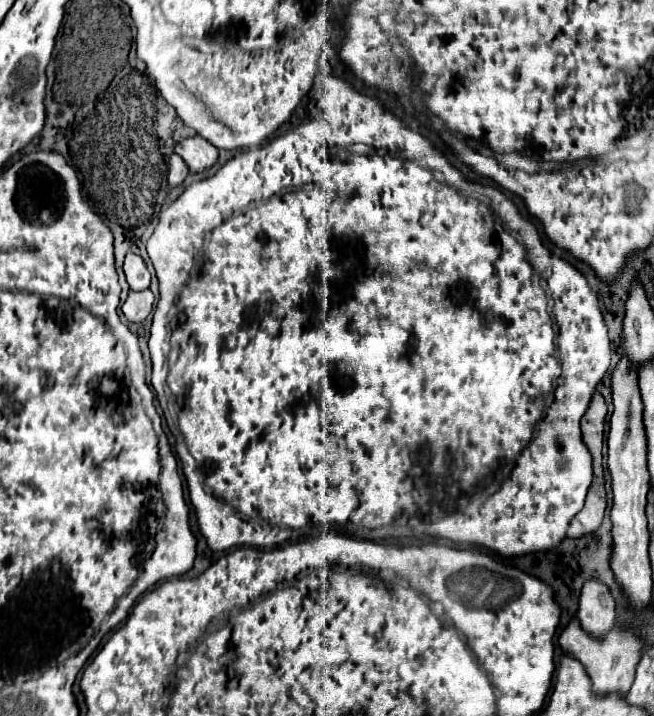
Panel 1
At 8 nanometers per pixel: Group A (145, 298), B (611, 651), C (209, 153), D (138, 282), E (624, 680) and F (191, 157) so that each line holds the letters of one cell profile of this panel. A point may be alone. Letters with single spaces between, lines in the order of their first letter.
A
B E
C F
D

